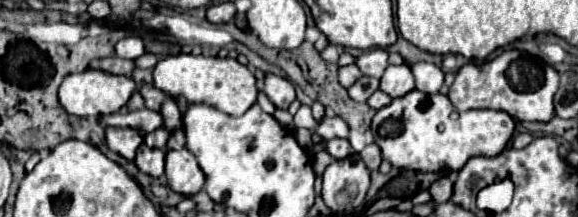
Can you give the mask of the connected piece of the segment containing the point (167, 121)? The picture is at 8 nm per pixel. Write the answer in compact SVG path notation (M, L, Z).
M172 97L164 99L164 103L160 107L160 113L164 115L164 124L168 131L174 131L174 129L178 129L182 125L182 113L178 111L176 101Z

